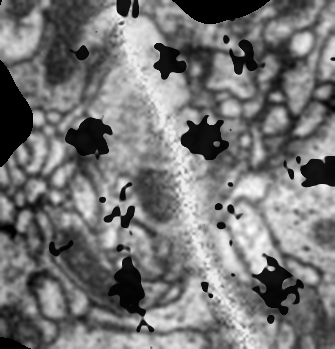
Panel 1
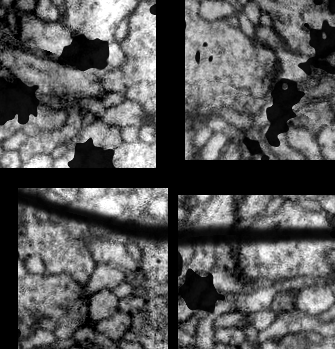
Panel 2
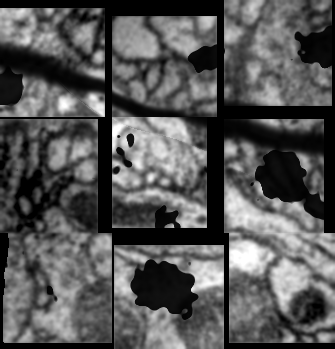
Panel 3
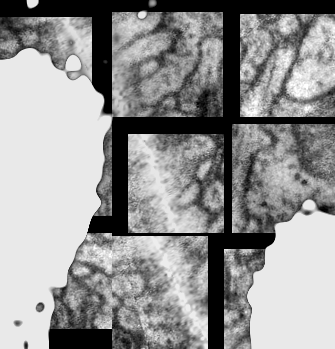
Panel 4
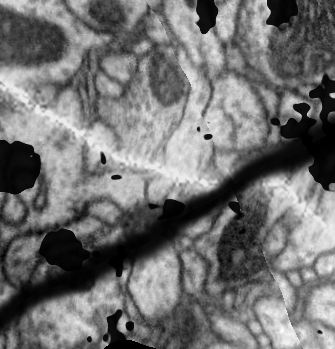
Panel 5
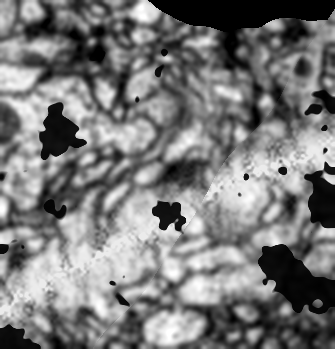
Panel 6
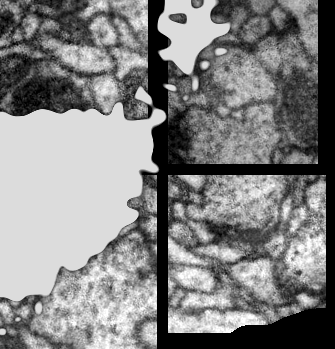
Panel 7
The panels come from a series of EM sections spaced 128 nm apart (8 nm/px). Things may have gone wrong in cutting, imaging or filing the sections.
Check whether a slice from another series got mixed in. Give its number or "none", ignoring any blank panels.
5

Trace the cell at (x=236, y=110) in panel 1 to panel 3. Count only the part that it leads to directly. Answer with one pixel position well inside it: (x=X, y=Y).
(x=153, y=76)

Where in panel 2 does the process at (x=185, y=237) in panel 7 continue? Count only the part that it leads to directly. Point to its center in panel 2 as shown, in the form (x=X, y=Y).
(x=250, y=206)

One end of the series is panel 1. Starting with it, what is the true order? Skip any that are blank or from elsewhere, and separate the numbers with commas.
1, 3, 4, 6, 2, 7

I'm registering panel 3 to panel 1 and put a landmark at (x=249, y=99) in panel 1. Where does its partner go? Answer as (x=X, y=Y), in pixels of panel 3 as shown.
(x=173, y=49)

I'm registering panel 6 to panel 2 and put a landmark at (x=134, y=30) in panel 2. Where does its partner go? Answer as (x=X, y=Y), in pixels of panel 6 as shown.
(x=156, y=287)

